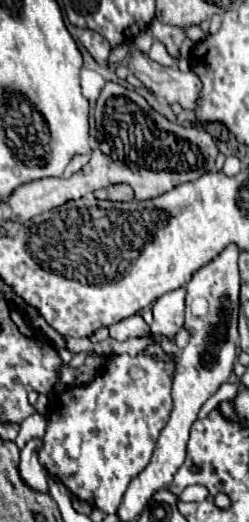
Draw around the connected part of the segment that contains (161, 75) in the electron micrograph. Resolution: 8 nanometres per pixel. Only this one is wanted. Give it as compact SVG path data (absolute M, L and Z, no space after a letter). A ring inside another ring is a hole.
M132 52L128 68L156 96L166 98L168 104L178 102L182 108L196 110L196 102L200 96L200 78L196 78L196 74L192 74L192 70L180 72L174 66L164 68L164 66L152 62L142 52Z

